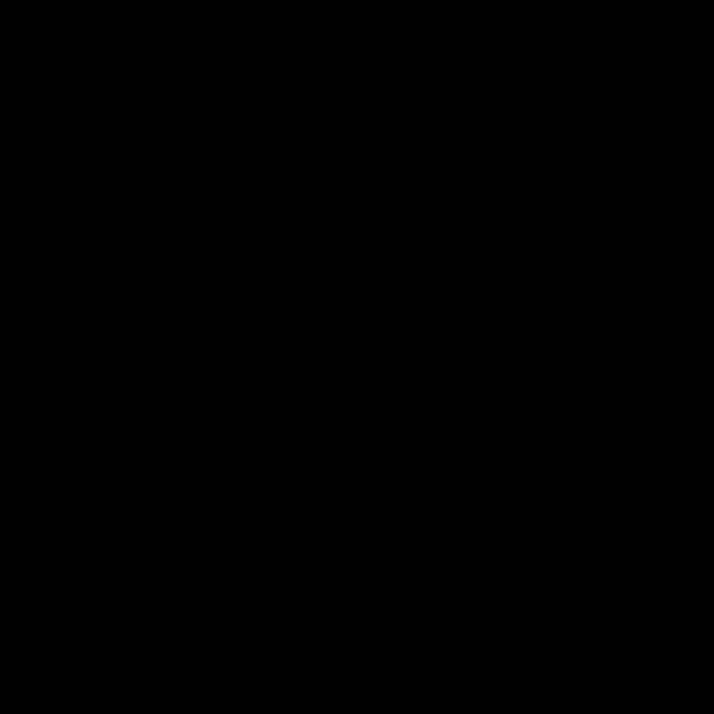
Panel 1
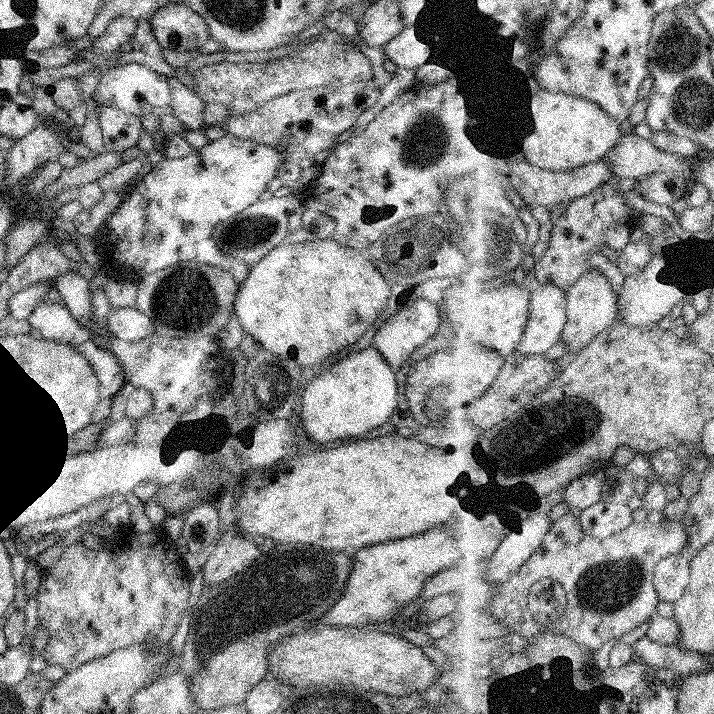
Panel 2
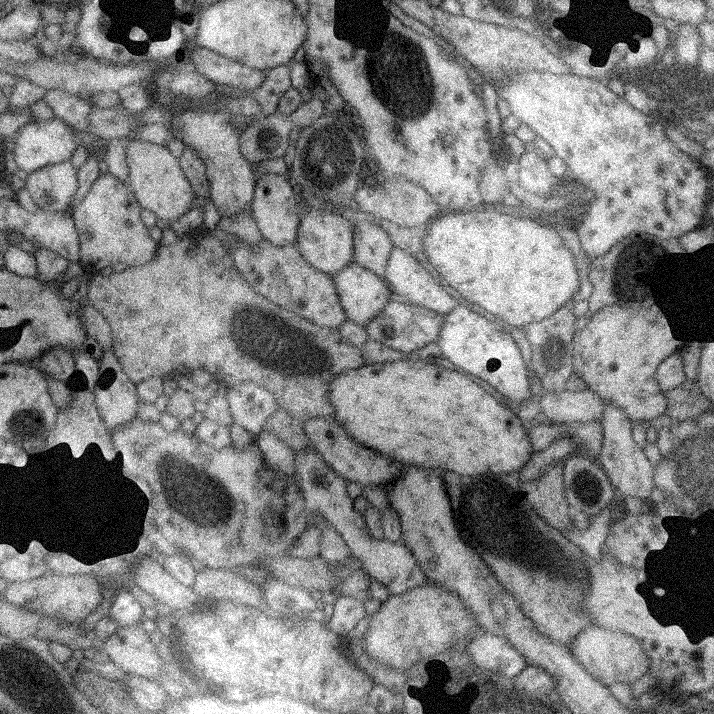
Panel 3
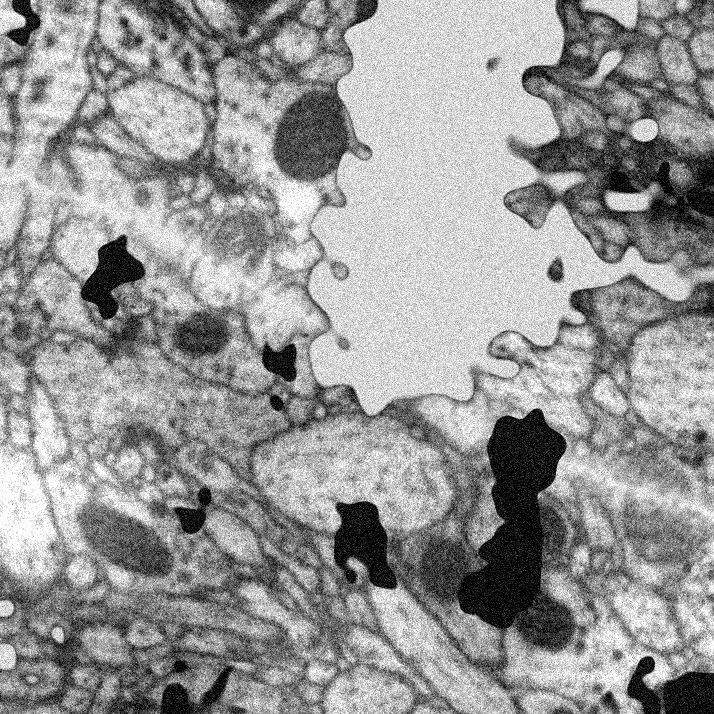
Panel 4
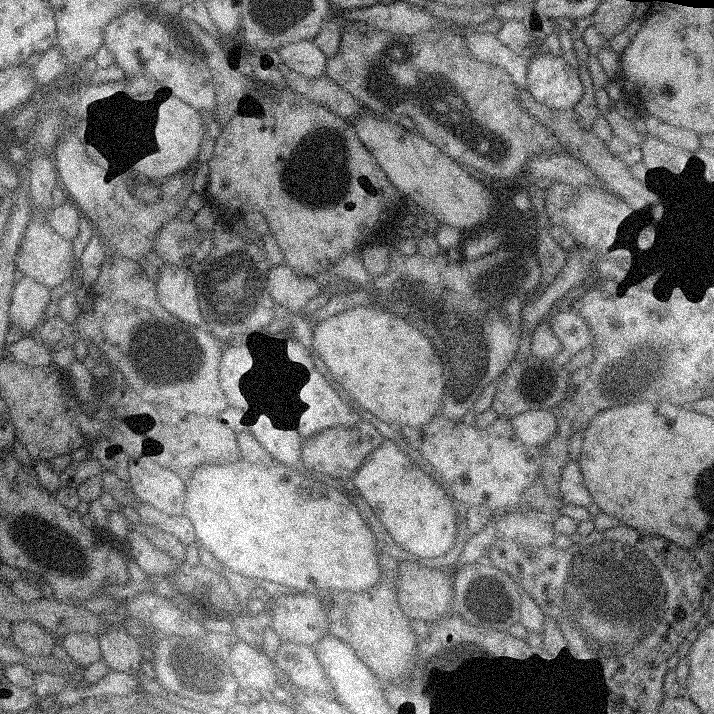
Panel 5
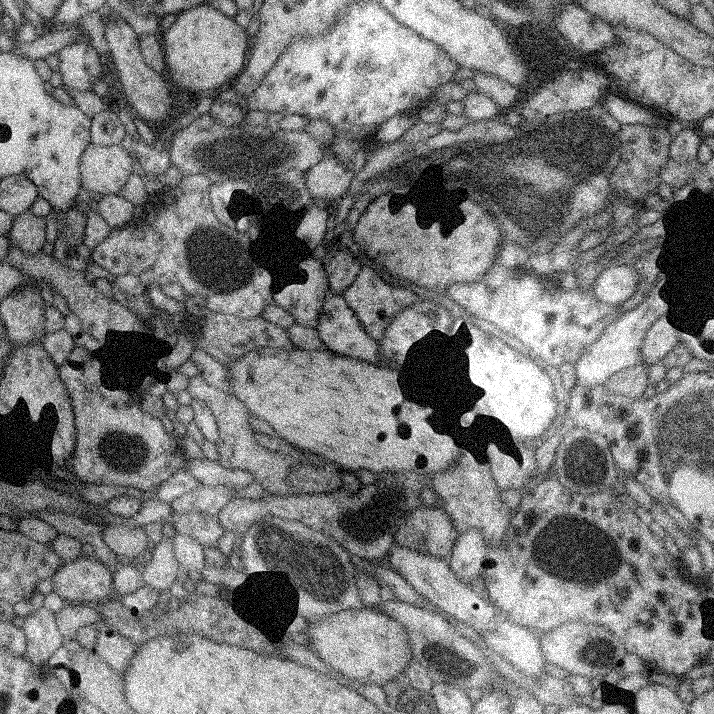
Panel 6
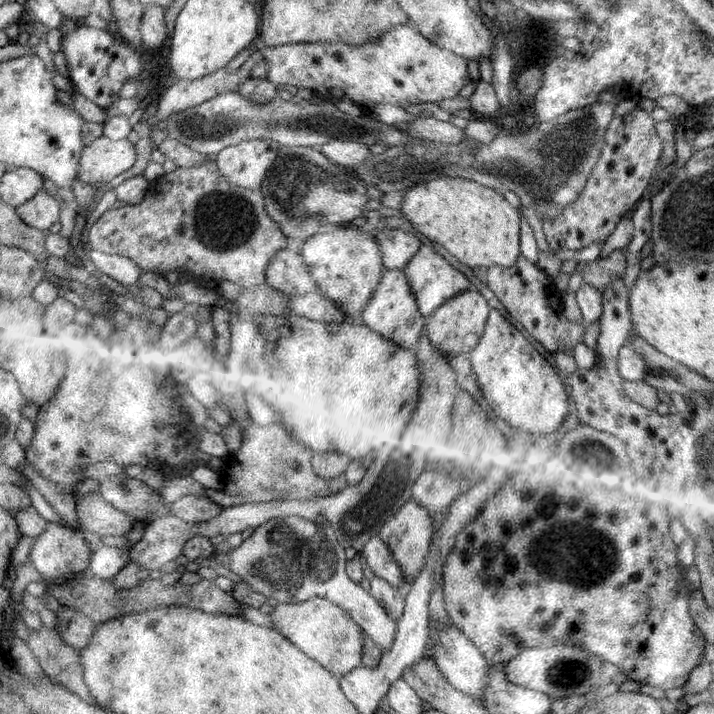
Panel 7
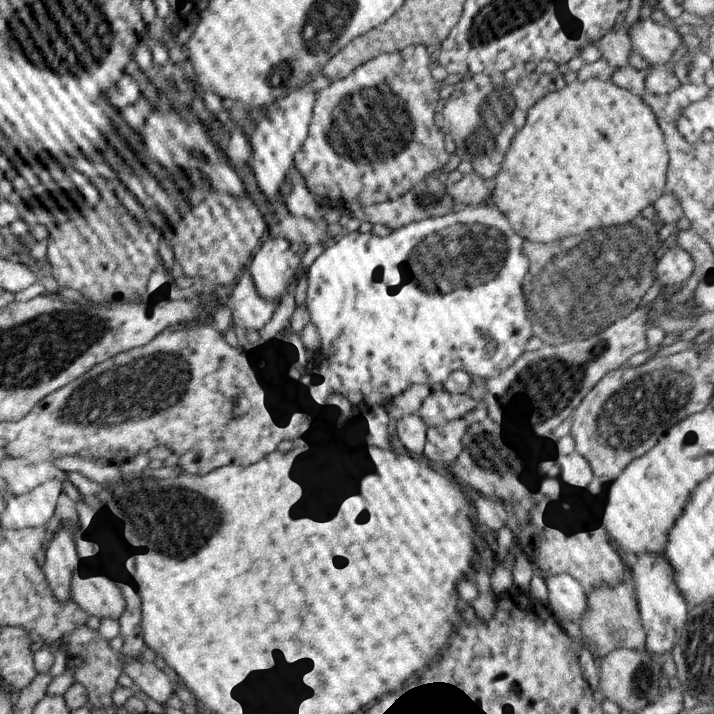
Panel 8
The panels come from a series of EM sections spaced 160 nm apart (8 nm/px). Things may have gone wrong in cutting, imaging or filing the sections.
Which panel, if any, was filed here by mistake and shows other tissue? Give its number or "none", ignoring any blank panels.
8

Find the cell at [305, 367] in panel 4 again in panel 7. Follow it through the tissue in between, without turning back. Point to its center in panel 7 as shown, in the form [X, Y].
[391, 311]

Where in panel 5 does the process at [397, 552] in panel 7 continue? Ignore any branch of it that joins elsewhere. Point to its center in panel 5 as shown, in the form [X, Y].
[299, 619]

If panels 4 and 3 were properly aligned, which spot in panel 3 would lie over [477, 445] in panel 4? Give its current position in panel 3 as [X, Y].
[528, 420]

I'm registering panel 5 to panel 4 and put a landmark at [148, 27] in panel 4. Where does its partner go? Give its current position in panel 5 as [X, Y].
[162, 43]

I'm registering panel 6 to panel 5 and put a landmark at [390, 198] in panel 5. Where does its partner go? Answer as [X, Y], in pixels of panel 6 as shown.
[447, 74]

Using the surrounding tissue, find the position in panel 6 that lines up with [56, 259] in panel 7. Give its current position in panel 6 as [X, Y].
[55, 277]

